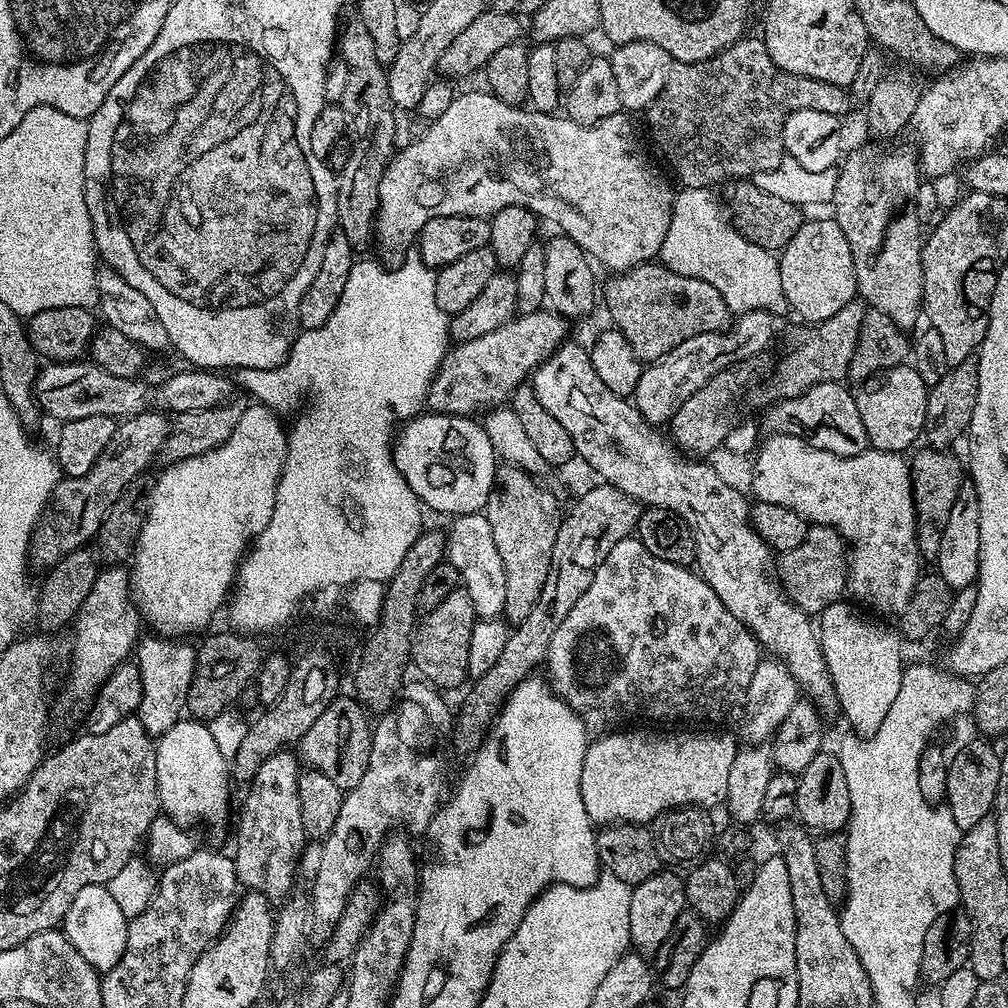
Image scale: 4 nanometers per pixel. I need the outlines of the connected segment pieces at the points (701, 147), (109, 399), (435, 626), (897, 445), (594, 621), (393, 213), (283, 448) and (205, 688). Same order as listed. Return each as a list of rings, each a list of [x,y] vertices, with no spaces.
[[[741,39],[739,44],[731,44],[728,48],[724,48],[718,54],[714,54],[702,62],[682,62],[681,60],[673,62],[666,74],[666,86],[658,94],[656,101],[646,109],[648,132],[652,135],[652,140],[656,143],[656,148],[660,151],[661,158],[668,163],[669,170],[676,175],[677,181],[675,180],[675,183],[680,188],[711,189],[713,187],[712,184],[720,184],[723,180],[740,182],[745,178],[755,178],[760,172],[774,170],[786,158],[782,130],[786,126],[786,118],[790,118],[792,112],[796,112],[800,108],[809,108],[810,110],[822,110],[826,114],[843,117],[845,115],[844,112],[850,111],[852,104],[854,105],[853,97],[850,95],[848,88],[834,86],[830,82],[818,82],[814,78],[802,78],[798,74],[790,74],[786,70],[779,68],[774,62],[774,58],[770,58],[757,41],[755,44],[754,41],[748,39]]]
[[[79,360],[70,363],[53,361],[43,365],[36,378],[35,392],[41,411],[64,423],[76,418],[96,416],[113,418],[136,416],[149,407],[150,388],[143,379],[114,377],[95,363]]]
[[[457,586],[453,592],[446,594],[434,610],[423,613],[422,619],[415,625],[412,633],[412,650],[410,664],[421,672],[423,679],[437,689],[456,688],[463,680],[469,679],[470,634],[477,622],[474,602],[463,587]]]
[[[905,362],[893,368],[887,368],[885,372],[877,372],[875,376],[863,381],[857,388],[860,389],[855,389],[854,392],[856,405],[858,406],[858,414],[862,414],[862,426],[866,426],[869,445],[883,452],[907,453],[907,448],[916,439],[921,439],[926,422],[929,385],[922,382],[918,370],[913,368],[911,363]]]
[[[628,535],[624,540],[614,543],[613,549],[606,554],[604,561],[592,572],[593,581],[580,598],[566,620],[554,631],[546,659],[547,679],[553,692],[563,700],[567,696],[576,696],[568,684],[632,684],[630,690],[624,690],[628,696],[628,716],[660,716],[660,720],[680,720],[680,716],[688,716],[688,720],[732,720],[736,716],[736,708],[744,708],[746,690],[750,690],[750,678],[754,678],[754,670],[760,665],[762,649],[756,636],[742,620],[734,618],[726,606],[722,606],[722,598],[710,590],[703,576],[691,567],[683,568],[674,562],[662,562],[662,558],[654,558],[640,544],[635,535]]]
[[[487,90],[481,92],[460,92],[450,102],[442,117],[431,121],[428,128],[413,144],[408,144],[404,149],[397,151],[389,160],[378,186],[378,210],[376,211],[376,226],[374,229],[375,243],[380,243],[380,248],[390,255],[396,256],[408,243],[413,243],[414,237],[422,230],[430,218],[439,216],[482,216],[490,218],[498,214],[498,210],[506,210],[506,206],[522,206],[530,210],[541,221],[549,220],[563,235],[570,237],[584,255],[591,258],[597,265],[605,264],[612,268],[613,273],[627,272],[629,268],[637,268],[640,264],[647,264],[655,261],[660,254],[660,247],[666,238],[666,230],[670,230],[670,214],[672,213],[672,202],[674,199],[674,188],[671,183],[660,177],[660,172],[648,161],[640,140],[636,137],[636,128],[632,125],[633,117],[623,111],[610,114],[610,118],[602,118],[594,126],[578,126],[578,122],[569,120],[567,115],[553,114],[551,112],[537,112],[528,106],[517,106],[507,104],[492,95]]]
[[[259,402],[249,403],[245,407],[242,419],[239,420],[238,426],[234,426],[234,434],[230,434],[230,438],[226,438],[226,442],[222,442],[222,446],[218,446],[214,450],[210,450],[201,456],[194,458],[186,458],[178,460],[174,464],[167,465],[161,476],[155,477],[156,485],[152,491],[150,498],[150,510],[146,514],[146,522],[142,526],[142,534],[136,543],[136,550],[132,554],[130,561],[130,583],[132,585],[132,600],[139,610],[143,623],[148,624],[153,633],[169,638],[188,638],[191,632],[203,633],[208,623],[212,620],[212,615],[225,607],[226,601],[229,599],[230,593],[233,591],[234,585],[237,583],[237,571],[241,567],[242,561],[255,537],[262,534],[262,530],[266,530],[266,526],[270,522],[270,518],[274,514],[274,502],[279,493],[278,482],[280,475],[284,469],[284,460],[288,456],[288,434],[285,425],[280,425],[280,420],[276,416],[277,413],[273,409]]]
[[[235,630],[227,631],[216,632],[213,636],[205,635],[204,645],[196,648],[196,669],[190,682],[186,712],[189,717],[198,721],[212,722],[218,714],[229,711],[235,705],[232,703],[247,688],[249,691],[256,673],[260,670],[262,663],[258,642],[260,640]]]

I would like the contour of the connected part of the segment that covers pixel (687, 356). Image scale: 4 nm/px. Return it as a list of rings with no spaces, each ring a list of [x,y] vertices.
[[[746,312],[735,317],[727,332],[707,332],[686,338],[686,342],[674,346],[674,350],[660,360],[651,361],[641,371],[634,393],[636,409],[647,418],[649,424],[667,425],[688,401],[690,394],[698,394],[698,390],[702,390],[702,386],[706,386],[714,374],[732,364],[743,364],[752,356],[764,354],[772,340],[772,320],[774,316],[770,312]]]

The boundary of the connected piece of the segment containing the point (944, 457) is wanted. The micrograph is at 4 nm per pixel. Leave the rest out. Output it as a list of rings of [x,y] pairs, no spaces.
[[[931,446],[911,457],[912,496],[916,499],[916,541],[920,547],[920,555],[924,558],[934,558],[938,554],[938,546],[942,546],[942,530],[946,530],[946,522],[950,519],[950,510],[954,507],[954,498],[958,498],[958,490],[965,487],[966,468],[960,465],[960,460],[948,450],[937,450]]]

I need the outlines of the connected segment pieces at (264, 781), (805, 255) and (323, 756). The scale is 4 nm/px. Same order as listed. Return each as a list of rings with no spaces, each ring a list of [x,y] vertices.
[[[281,750],[266,758],[266,762],[258,766],[258,774],[254,774],[247,785],[248,794],[240,808],[240,821],[236,824],[236,879],[245,889],[260,892],[272,902],[283,901],[293,891],[296,863],[306,841],[299,809],[301,773],[295,751]]]
[[[805,219],[798,234],[790,238],[788,245],[779,253],[778,259],[784,303],[804,319],[801,321],[829,320],[834,318],[834,314],[838,314],[838,310],[857,299],[850,242],[846,242],[846,234],[842,234],[842,226],[836,219]]]
[[[337,695],[332,704],[322,710],[318,722],[306,730],[298,745],[298,756],[309,769],[316,769],[333,778],[344,776],[343,787],[349,789],[358,786],[358,782],[362,782],[362,774],[366,774],[374,724],[371,719],[368,721],[369,709],[351,695],[344,695]]]

